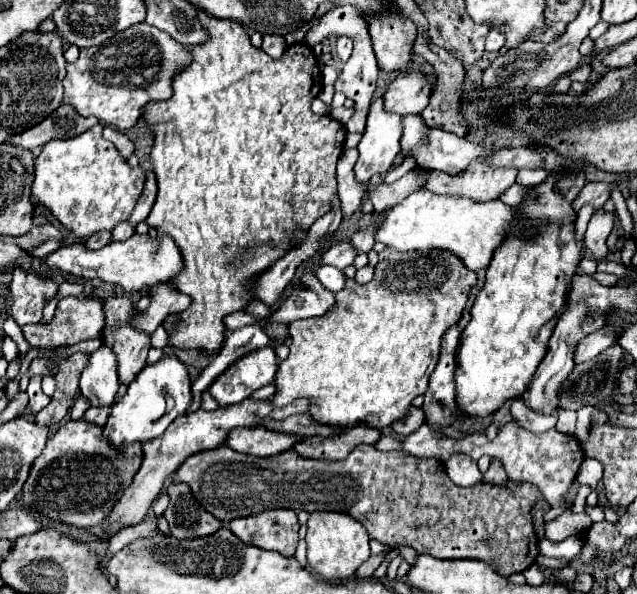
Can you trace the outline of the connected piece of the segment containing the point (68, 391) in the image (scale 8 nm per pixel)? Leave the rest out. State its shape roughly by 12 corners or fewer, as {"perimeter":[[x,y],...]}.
{"perimeter":[[88,354],[58,362],[56,392],[34,422],[58,424],[78,396]]}

